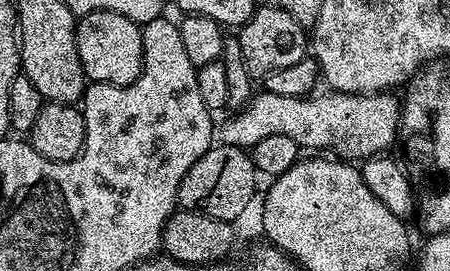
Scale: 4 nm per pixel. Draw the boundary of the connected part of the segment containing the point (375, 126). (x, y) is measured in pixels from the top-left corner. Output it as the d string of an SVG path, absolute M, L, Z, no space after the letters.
M258 91L251 96L226 122L216 129L221 144L249 147L260 143L267 135L288 135L306 151L330 151L339 149L339 154L350 159L375 158L385 154L390 144L395 144L400 133L400 105L390 101L391 94L319 92L305 97L272 95Z

